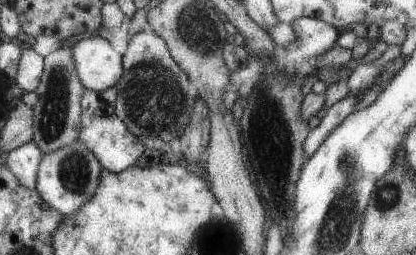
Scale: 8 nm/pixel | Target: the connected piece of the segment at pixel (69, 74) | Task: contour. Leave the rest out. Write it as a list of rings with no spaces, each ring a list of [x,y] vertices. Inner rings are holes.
[[[62,44],[43,56],[43,71],[38,86],[32,91],[37,97],[31,107],[33,114],[31,140],[42,155],[79,138],[81,113],[79,100],[84,89],[77,77],[70,48]]]

